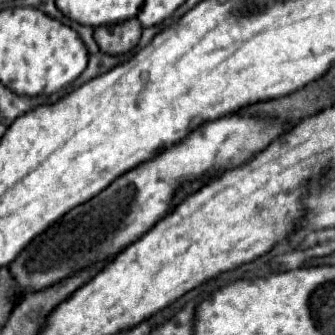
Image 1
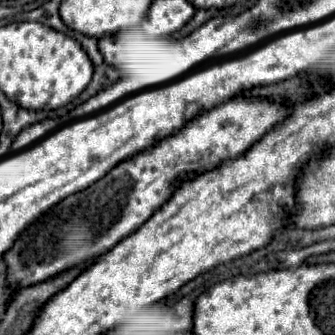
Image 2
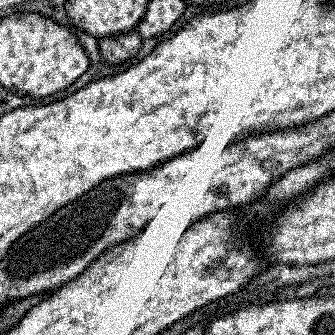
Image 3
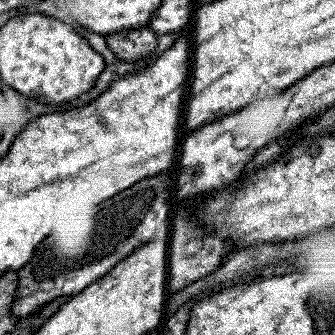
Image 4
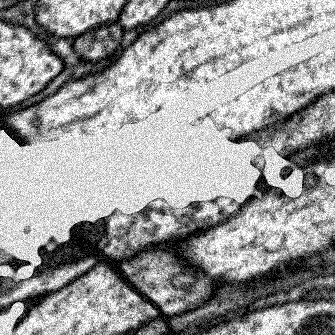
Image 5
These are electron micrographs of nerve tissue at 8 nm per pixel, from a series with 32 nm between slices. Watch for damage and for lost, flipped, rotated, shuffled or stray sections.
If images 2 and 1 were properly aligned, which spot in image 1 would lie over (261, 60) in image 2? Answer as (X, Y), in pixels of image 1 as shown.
(268, 76)

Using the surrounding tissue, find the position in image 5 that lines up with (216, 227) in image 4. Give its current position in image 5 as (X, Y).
(215, 262)

